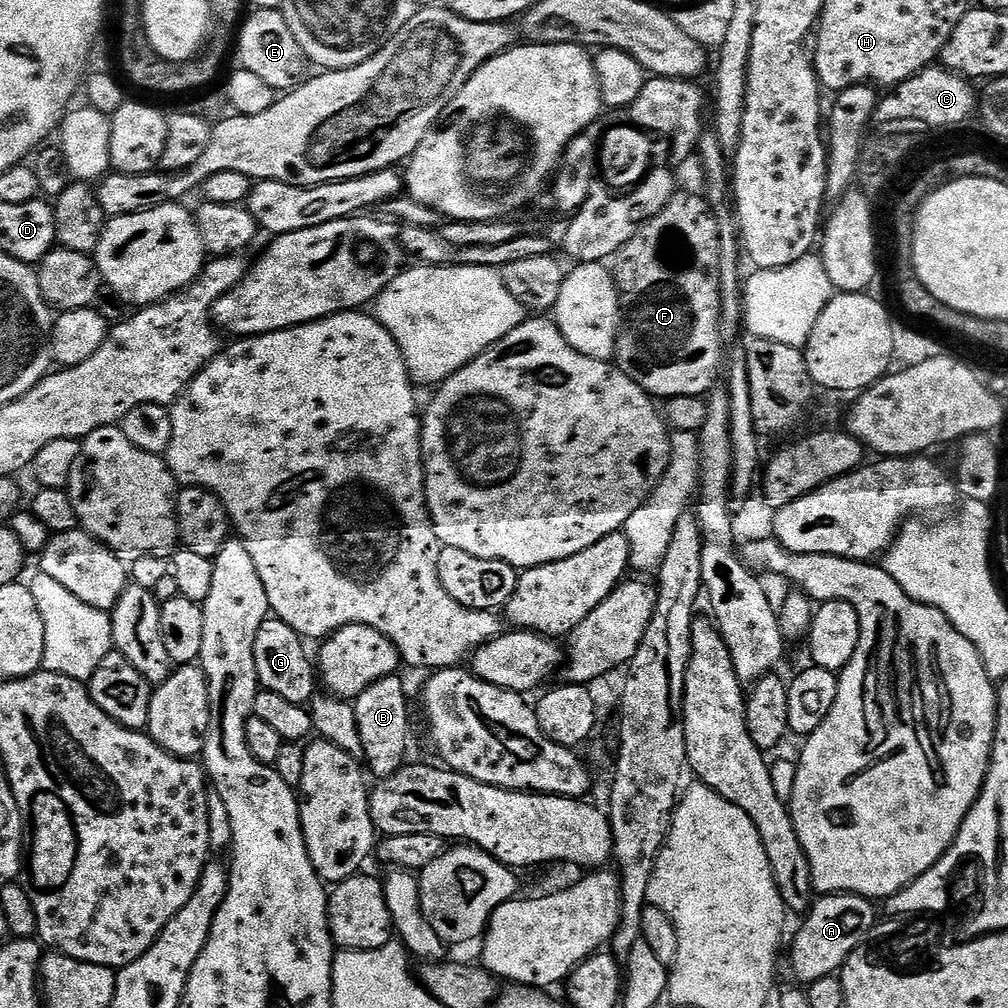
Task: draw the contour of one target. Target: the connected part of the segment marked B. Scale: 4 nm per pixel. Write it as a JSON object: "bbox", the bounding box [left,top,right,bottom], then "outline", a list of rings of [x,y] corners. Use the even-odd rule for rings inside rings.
{"bbox":[354,674,412,778],"outline":[[[393,674],[366,686],[366,690],[362,690],[362,694],[354,700],[358,734],[364,751],[362,760],[367,771],[371,775],[373,772],[376,778],[393,776],[409,759],[408,735],[412,732],[412,724],[408,721],[408,692],[398,677]]]}

